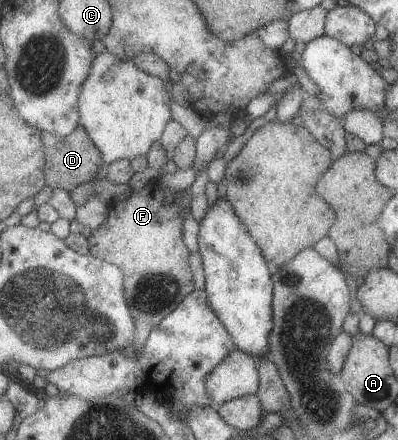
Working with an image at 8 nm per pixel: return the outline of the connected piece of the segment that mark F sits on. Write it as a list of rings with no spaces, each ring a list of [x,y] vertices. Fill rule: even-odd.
[[[152,179],[143,188],[132,190],[130,199],[112,200],[112,214],[108,221],[102,227],[93,230],[93,234],[88,238],[90,253],[120,266],[125,275],[125,296],[136,322],[134,346],[137,351],[146,345],[152,329],[160,325],[167,315],[178,309],[180,303],[197,289],[190,269],[191,250],[184,239],[184,217],[182,217],[182,213],[190,209],[192,201],[194,197],[187,189],[181,192],[170,191],[166,186],[162,187],[158,179]]]

